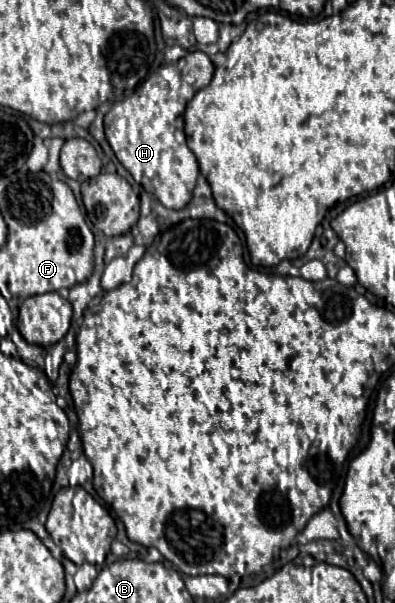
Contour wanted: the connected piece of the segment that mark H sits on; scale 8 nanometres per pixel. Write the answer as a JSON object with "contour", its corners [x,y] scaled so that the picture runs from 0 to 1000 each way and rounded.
{"contour":[[[481,85],[448,104],[387,118],[329,161],[289,171],[263,194],[268,231],[309,277],[420,347],[466,347],[486,330],[506,284],[491,254],[471,240],[461,191],[471,171],[491,161],[496,144],[522,144],[537,134],[537,124],[542,108],[532,95],[511,85]]]}

